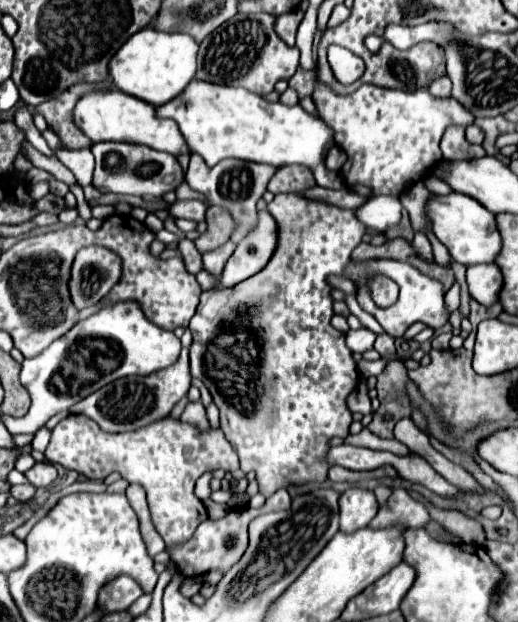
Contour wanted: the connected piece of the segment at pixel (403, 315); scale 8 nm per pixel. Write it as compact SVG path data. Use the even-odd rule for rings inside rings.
M374 260L374 262L364 262L364 264L354 264L350 262L350 280L358 286L358 304L362 306L362 310L366 310L368 314L372 314L380 324L382 328L394 336L394 338L400 338L404 336L404 332L414 324L414 322L424 322L426 326L438 330L442 328L448 318L450 318L450 312L446 308L446 302L444 302L444 284L422 274L418 268L414 268L412 264L408 262L400 262L400 260ZM374 274L386 274L388 278L392 278L398 286L400 286L400 298L394 306L390 308L378 308L370 294L368 294L368 288L366 288L366 280Z

